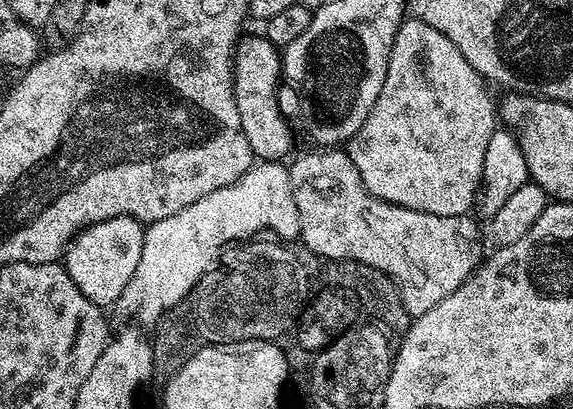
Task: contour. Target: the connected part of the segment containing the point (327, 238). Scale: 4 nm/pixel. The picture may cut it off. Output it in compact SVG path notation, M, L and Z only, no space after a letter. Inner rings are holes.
M337 147L313 152L317 153L294 156L293 163L291 161L288 166L291 191L295 195L295 207L299 207L301 220L299 241L309 248L306 250L312 256L326 261L357 261L360 265L370 265L385 273L400 289L402 303L410 318L431 311L435 303L447 299L447 295L469 280L478 265L482 264L481 229L472 221L472 216L445 218L443 215L392 205L371 195L367 187L363 187L363 179L359 179L359 171L355 171L355 163L351 163L348 152Z

